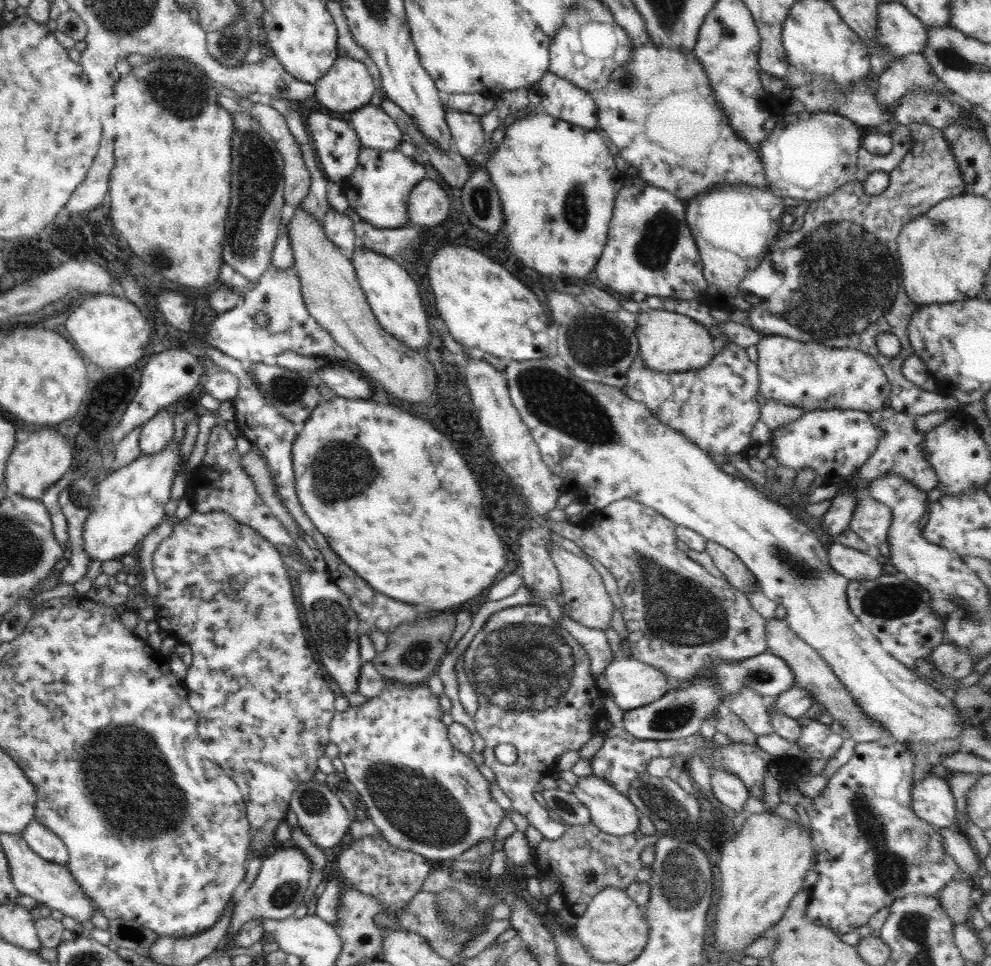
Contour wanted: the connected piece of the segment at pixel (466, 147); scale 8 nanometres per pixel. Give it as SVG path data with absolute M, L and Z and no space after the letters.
M446 107L445 121L458 153L469 161L476 160L488 138L484 135L479 117Z

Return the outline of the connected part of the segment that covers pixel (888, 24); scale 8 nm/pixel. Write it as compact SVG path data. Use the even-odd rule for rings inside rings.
M880 1L877 27L877 41L883 50L875 50L874 53L886 51L891 55L903 57L925 51L928 40L927 27L901 2Z

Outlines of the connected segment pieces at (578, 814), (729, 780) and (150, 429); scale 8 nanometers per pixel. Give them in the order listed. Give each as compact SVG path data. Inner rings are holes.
M544 789L541 792L546 806L560 816L564 824L585 825L591 822L588 808L574 794L559 789Z
M716 766L709 769L714 797L736 814L741 812L750 794L748 787L734 773L716 768Z
M170 414L151 418L145 422L139 437L141 455L156 454L168 446L175 433L172 422L173 416Z

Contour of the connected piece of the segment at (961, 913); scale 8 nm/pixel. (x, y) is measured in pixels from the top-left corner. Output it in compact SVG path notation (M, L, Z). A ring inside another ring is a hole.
M952 880L939 890L937 900L954 924L965 924L973 911L972 888L967 881Z

